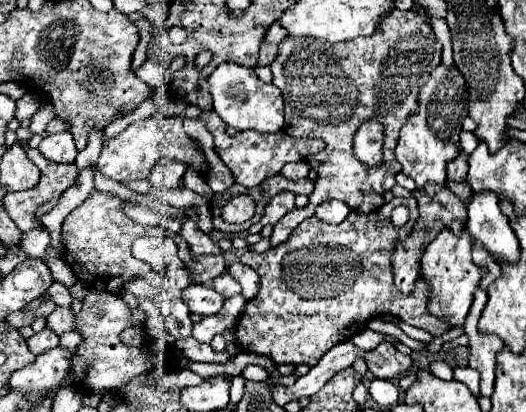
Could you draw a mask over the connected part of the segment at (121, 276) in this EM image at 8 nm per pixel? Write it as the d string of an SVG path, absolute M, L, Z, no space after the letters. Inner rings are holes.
M93 190L89 198L65 216L63 222L63 244L65 244L65 262L71 266L77 280L85 288L119 292L121 286L131 280L147 274L147 264L131 256L131 244L139 236L147 234L147 228L127 218L121 210L123 200L117 196ZM78 270L89 270L91 274L78 274Z

